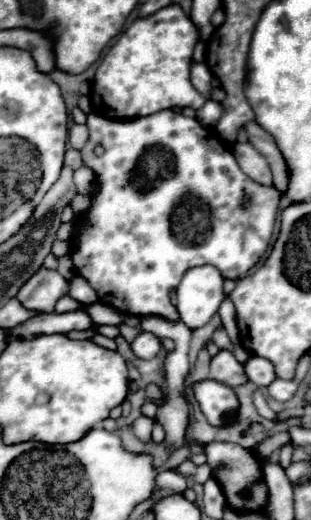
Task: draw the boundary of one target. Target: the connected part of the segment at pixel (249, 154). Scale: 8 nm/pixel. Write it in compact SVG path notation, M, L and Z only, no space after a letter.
M234 143L232 145L232 155L238 161L240 169L254 179L260 185L272 185L272 173L268 169L268 161L256 153L256 149L250 143Z

